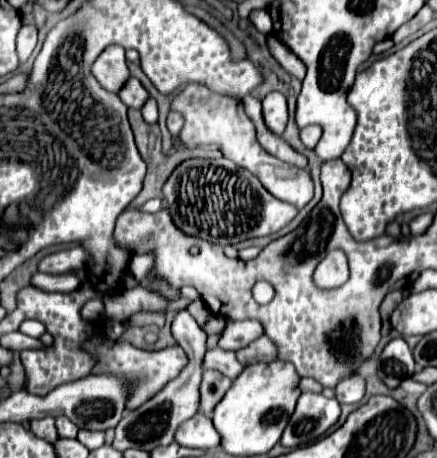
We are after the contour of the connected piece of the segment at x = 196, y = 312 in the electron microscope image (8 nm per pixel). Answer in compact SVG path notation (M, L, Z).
M196 299L194 303L190 303L188 311L194 315L194 319L196 319L200 325L204 325L206 319L208 319L208 315L210 315L210 311L208 311L206 303L202 303L202 299Z

